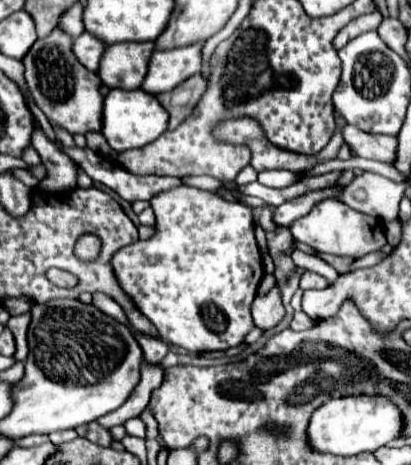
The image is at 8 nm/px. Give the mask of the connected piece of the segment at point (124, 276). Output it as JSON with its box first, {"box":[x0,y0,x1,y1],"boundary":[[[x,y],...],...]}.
{"box":[112,185,264,353],"boundary":[[[180,185],[176,189],[170,189],[162,195],[156,195],[150,201],[154,213],[156,213],[156,233],[146,239],[146,241],[136,241],[132,245],[126,245],[122,249],[118,249],[112,257],[112,265],[114,265],[114,275],[120,283],[120,287],[124,289],[126,295],[130,295],[132,303],[138,307],[138,311],[142,311],[142,315],[146,315],[152,325],[158,329],[160,337],[172,345],[178,345],[186,351],[192,353],[202,353],[202,351],[224,351],[230,347],[238,347],[242,343],[242,339],[254,329],[252,323],[252,315],[250,315],[250,305],[256,297],[256,289],[264,277],[264,269],[262,269],[262,257],[260,257],[260,249],[254,237],[254,217],[252,217],[252,209],[240,201],[226,201],[222,197],[218,197],[212,191],[204,191],[204,189],[196,189],[196,187],[188,187],[188,185]]]}

